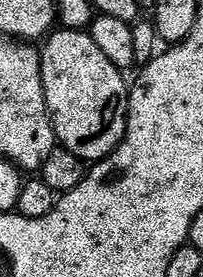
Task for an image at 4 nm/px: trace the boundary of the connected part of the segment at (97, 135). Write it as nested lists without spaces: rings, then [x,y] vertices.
[[[54,30],[44,40],[40,53],[43,93],[58,144],[75,153],[75,157],[84,159],[89,165],[106,159],[125,138],[125,122],[129,116],[129,87],[127,79],[125,83],[126,76],[118,67],[111,65],[111,61],[107,61],[107,57],[100,52],[99,45],[95,45],[88,30]]]

